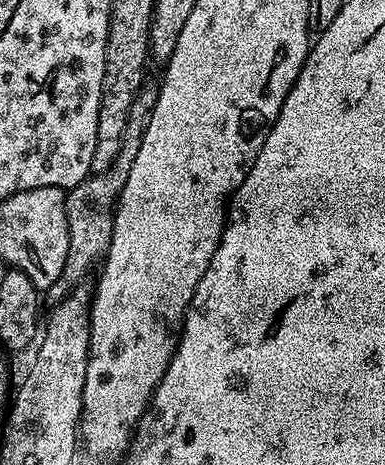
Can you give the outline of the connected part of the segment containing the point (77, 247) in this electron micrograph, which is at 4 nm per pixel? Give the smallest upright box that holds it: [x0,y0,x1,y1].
[46,82,159,304]

